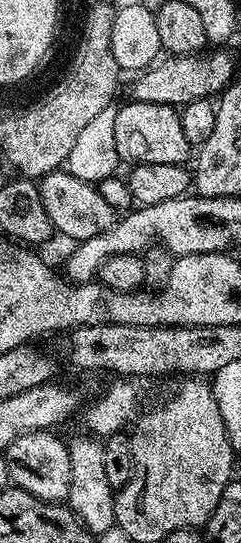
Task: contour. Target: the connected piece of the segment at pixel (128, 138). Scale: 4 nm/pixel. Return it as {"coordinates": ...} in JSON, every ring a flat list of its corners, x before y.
{"coordinates":[[127,100,118,109,114,135,117,152,124,163,183,164,187,157,192,157,193,148,185,140,185,128,181,128,180,111,176,107]]}

